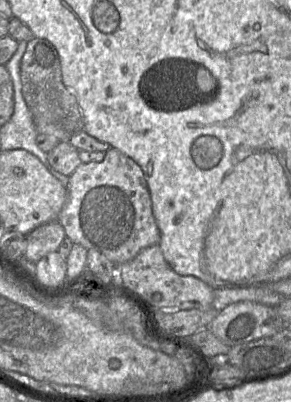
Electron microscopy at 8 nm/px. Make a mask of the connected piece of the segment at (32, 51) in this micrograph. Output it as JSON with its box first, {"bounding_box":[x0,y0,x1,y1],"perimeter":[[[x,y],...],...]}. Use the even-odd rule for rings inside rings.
{"bounding_box":[20,37,84,134],"perimeter":[[[33,37],[20,62],[22,94],[35,125],[53,124],[70,134],[84,130],[82,112],[76,95],[62,81],[62,70],[55,46],[45,38]]]}

